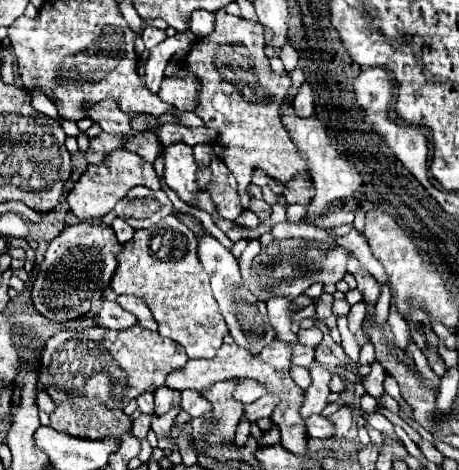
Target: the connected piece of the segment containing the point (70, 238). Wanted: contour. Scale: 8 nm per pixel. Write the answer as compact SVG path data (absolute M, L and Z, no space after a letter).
M98 222L68 226L50 242L46 250L38 278L32 286L32 300L34 296L40 296L40 302L48 306L48 310L62 310L68 314L68 318L88 314L92 302L102 298L104 290L108 288L108 280L116 270L116 248L120 248L120 242L116 236L112 236L110 226L102 226Z

